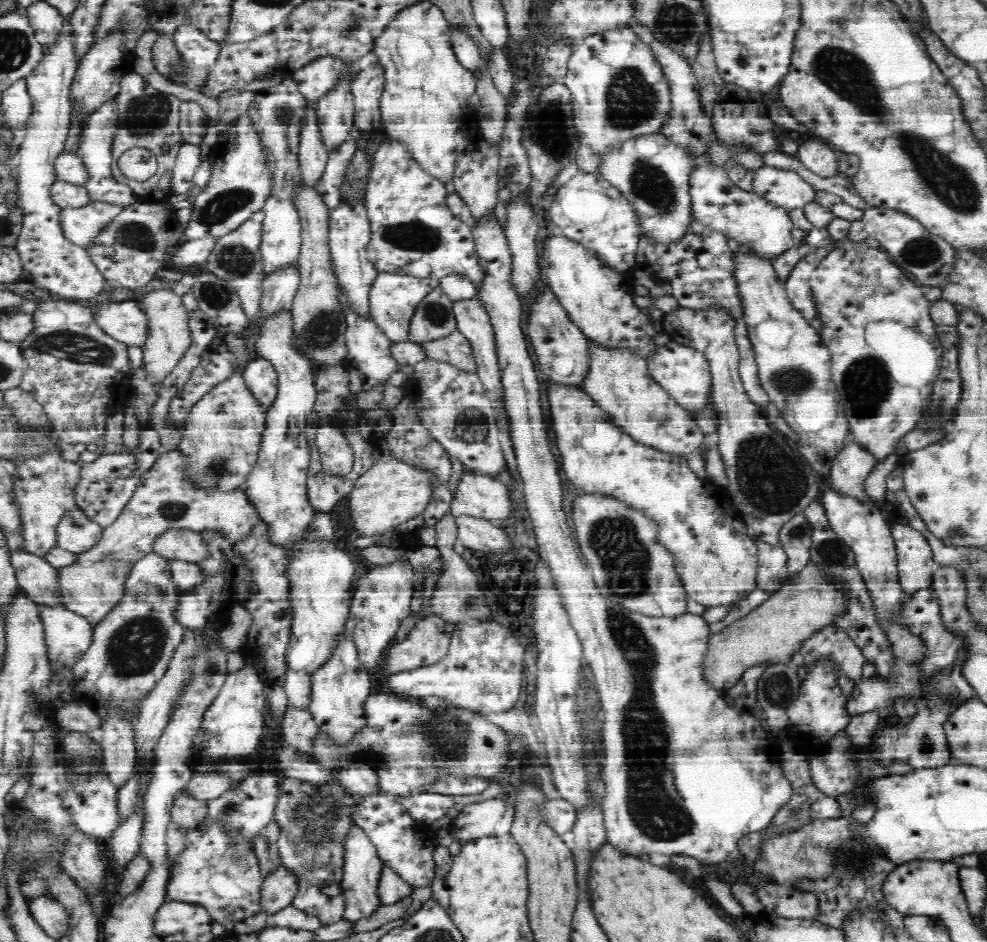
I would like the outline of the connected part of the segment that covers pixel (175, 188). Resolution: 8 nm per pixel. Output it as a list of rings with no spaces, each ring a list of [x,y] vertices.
[[[183,145],[179,149],[169,184],[173,195],[187,195],[192,190],[193,176],[202,162],[202,152],[198,146]]]

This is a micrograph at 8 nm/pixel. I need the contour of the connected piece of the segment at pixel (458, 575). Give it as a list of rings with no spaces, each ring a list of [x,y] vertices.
[[[444,516],[440,524],[436,526],[436,544],[435,547],[440,551],[440,555],[447,562],[447,568],[437,584],[430,589],[430,592],[423,594],[423,608],[414,618],[406,618],[401,623],[400,629],[396,633],[399,642],[408,638],[410,631],[414,629],[419,620],[428,618],[428,616],[438,616],[448,622],[466,622],[466,620],[476,620],[476,622],[486,622],[492,616],[490,602],[486,594],[480,588],[480,576],[476,570],[462,558],[460,554],[454,552],[454,544],[458,539],[458,527],[454,516]]]

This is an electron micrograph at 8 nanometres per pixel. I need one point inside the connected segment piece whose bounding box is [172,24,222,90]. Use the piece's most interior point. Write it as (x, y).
(199, 52)

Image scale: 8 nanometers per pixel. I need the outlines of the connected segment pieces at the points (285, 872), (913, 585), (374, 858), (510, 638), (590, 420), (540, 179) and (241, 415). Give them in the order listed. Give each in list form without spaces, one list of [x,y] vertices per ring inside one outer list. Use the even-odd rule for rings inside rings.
[[[282,865],[274,870],[270,877],[263,880],[262,902],[264,912],[272,915],[287,906],[293,904],[294,897],[298,894],[298,888],[302,885],[294,871]]]
[[[893,522],[891,536],[898,558],[899,582],[904,592],[912,594],[924,587],[933,586],[934,572],[940,565],[933,558],[933,551],[922,532]]]
[[[350,823],[349,833],[345,836],[343,847],[345,850],[345,863],[343,868],[343,880],[341,892],[345,898],[345,913],[343,918],[351,921],[359,921],[360,918],[370,916],[381,904],[377,900],[377,882],[380,878],[384,861],[378,856],[376,845],[368,837],[367,832],[354,823]]]
[[[504,622],[486,624],[458,624],[452,631],[452,644],[446,656],[433,665],[414,670],[397,672],[377,686],[387,693],[422,698],[442,697],[448,704],[496,714],[506,712],[516,706],[524,681],[524,654],[526,648],[518,642],[514,632],[504,626]]]
[[[550,384],[547,386],[547,393],[548,406],[552,421],[551,426],[556,434],[556,444],[562,457],[562,466],[564,466],[564,472],[566,472],[566,476],[570,478],[570,482],[572,482],[576,488],[579,488],[586,494],[599,494],[599,496],[613,498],[613,500],[617,500],[618,502],[621,502],[621,504],[625,504],[625,506],[631,508],[632,510],[641,512],[646,518],[649,518],[649,520],[655,522],[655,525],[657,526],[656,541],[662,544],[662,547],[664,547],[664,549],[666,549],[666,551],[672,555],[672,559],[674,559],[674,571],[676,571],[679,582],[682,582],[682,586],[684,586],[684,590],[686,590],[685,593],[690,601],[698,602],[700,605],[706,606],[707,608],[731,605],[734,602],[742,600],[749,592],[756,590],[757,568],[759,568],[757,564],[757,544],[752,535],[747,532],[747,525],[745,524],[743,515],[740,514],[740,512],[736,509],[736,506],[731,503],[731,500],[728,497],[727,487],[720,487],[708,477],[698,477],[692,468],[690,468],[688,461],[684,456],[682,456],[682,458],[678,458],[677,456],[673,456],[673,454],[660,452],[655,448],[651,448],[651,446],[640,444],[635,440],[634,446],[623,448],[624,452],[620,452],[620,450],[618,450],[618,452],[616,452],[616,458],[612,458],[612,456],[614,456],[614,454],[612,454],[612,450],[610,450],[610,452],[604,452],[604,450],[600,448],[600,452],[596,452],[592,446],[586,446],[586,440],[590,442],[590,438],[594,436],[594,432],[596,432],[596,430],[594,430],[594,426],[596,426],[596,424],[606,422],[605,412],[595,404],[595,402],[587,395],[585,391],[577,390],[577,388],[567,388],[567,386]]]
[[[556,81],[551,86],[544,89],[539,96],[538,103],[533,104],[530,112],[528,112],[528,120],[526,120],[524,138],[524,146],[528,149],[528,163],[532,171],[532,182],[530,184],[530,194],[532,205],[535,205],[539,199],[544,196],[544,192],[552,186],[554,178],[564,166],[574,163],[573,158],[577,151],[577,145],[580,144],[578,134],[574,127],[573,121],[573,101],[571,91],[562,81]]]
[[[238,366],[234,376],[220,382],[212,392],[196,402],[184,422],[184,438],[178,451],[188,455],[188,475],[198,487],[218,487],[227,491],[244,486],[248,474],[256,466],[266,430],[267,411],[262,409],[262,403],[246,386],[241,376],[243,366]]]

